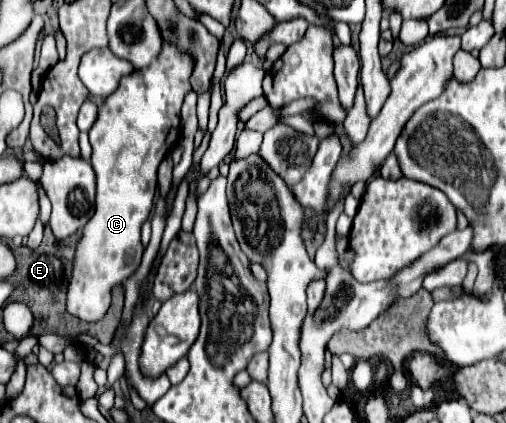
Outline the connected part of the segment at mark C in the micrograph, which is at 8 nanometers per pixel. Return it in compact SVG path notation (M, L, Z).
M164 42L160 58L152 66L122 78L118 90L106 98L90 130L90 162L98 184L96 212L76 244L66 298L68 312L80 320L102 320L110 308L112 288L120 286L140 266L144 252L140 228L154 206L158 166L170 144L180 136L180 108L184 94L190 90L190 70L192 60Z

